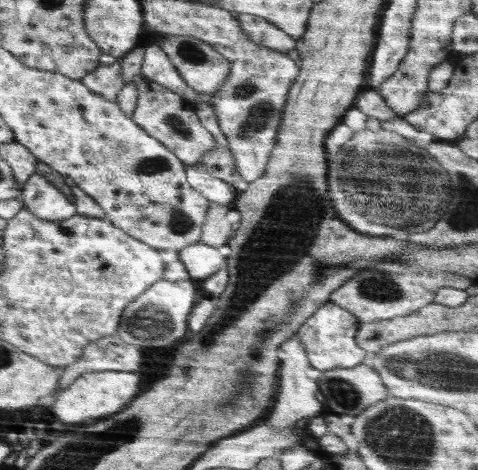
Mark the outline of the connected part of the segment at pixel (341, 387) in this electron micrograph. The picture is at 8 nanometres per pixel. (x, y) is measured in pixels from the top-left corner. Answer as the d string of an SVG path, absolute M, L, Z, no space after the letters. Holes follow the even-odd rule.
M363 363L352 368L335 368L328 369L323 372L323 376L319 379L318 391L325 396L325 408L328 413L337 413L337 416L350 420L362 413L367 407L384 401L388 394L386 388L380 381L381 377L377 371L371 366ZM329 407L329 409L327 409ZM351 415L351 417L347 417Z

